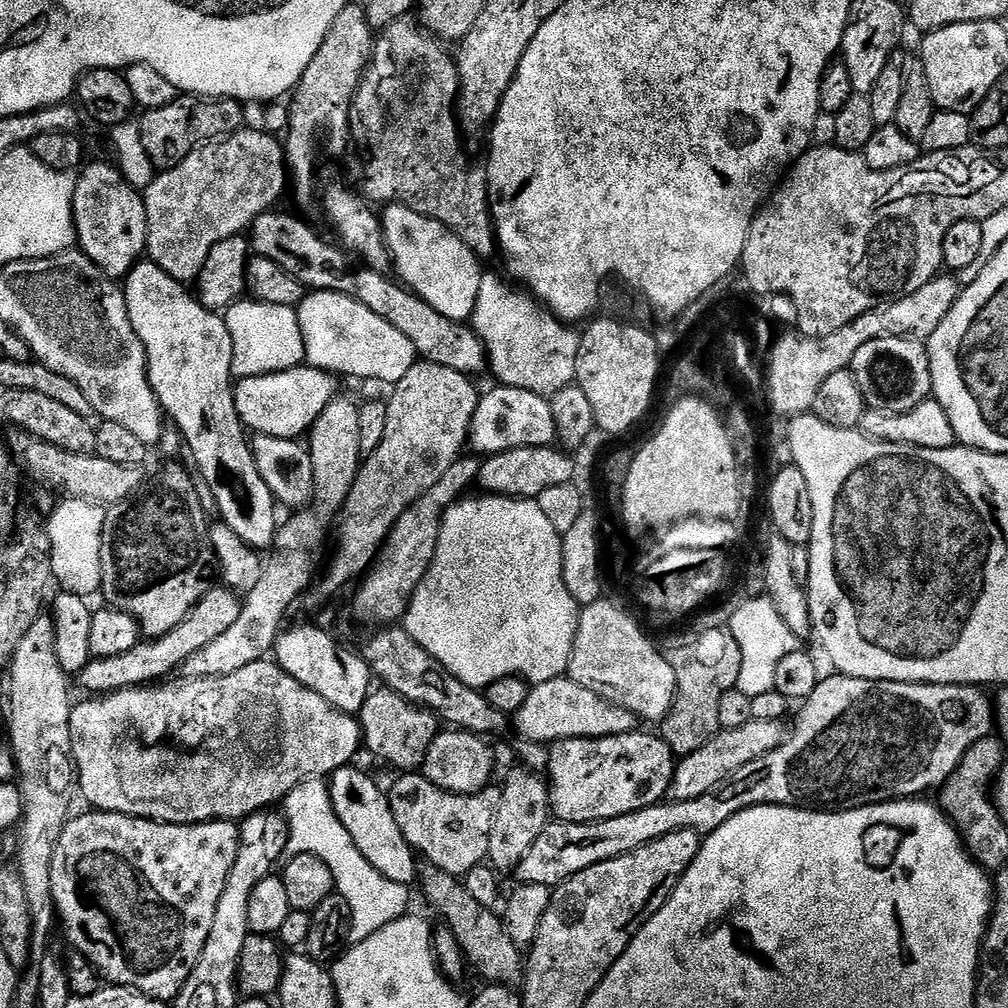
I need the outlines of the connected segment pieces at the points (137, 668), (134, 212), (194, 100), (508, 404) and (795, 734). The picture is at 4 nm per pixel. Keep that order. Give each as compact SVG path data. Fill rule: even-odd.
M209 587L200 601L190 610L190 614L170 634L145 639L136 644L134 650L126 650L126 654L114 654L114 658L91 659L84 669L78 673L78 680L88 694L107 694L120 692L124 688L139 688L161 681L167 672L179 669L190 658L190 654L198 654L202 646L210 646L214 638L226 634L234 622L238 622L238 614L242 600L231 588Z
M86 164L80 174L80 178L75 179L72 194L72 219L76 225L77 247L80 246L79 251L109 279L122 280L147 251L148 227L143 195L110 164Z
M195 94L177 95L170 106L147 110L139 117L142 146L146 146L146 154L150 154L150 162L157 170L172 168L200 145L241 131L246 124L244 108L245 105L239 100Z
M492 386L488 393L480 396L472 429L468 431L468 444L473 453L485 457L526 446L552 446L556 443L554 414L550 414L545 397L530 394L530 390L503 386Z
M839 674L831 675L825 675L817 683L814 691L809 696L803 697L801 704L804 705L801 706L800 713L797 714L796 721L792 724L793 732L791 728L791 731L785 735L784 741L778 747L766 754L762 754L762 758L754 758L754 762L746 762L746 766L742 766L742 770L734 770L734 774L730 774L730 778L718 782L718 786L714 786L714 790L702 794L702 798L690 798L686 802L668 800L659 804L651 804L642 810L634 810L630 814L622 814L618 818L599 820L589 824L550 822L542 830L542 834L538 834L534 846L530 846L530 850L526 850L522 862L518 862L518 866L514 869L515 883L537 884L538 886L555 889L556 885L565 884L574 874L578 874L582 870L590 870L590 866L598 866L598 862L606 862L610 858L618 858L622 854L630 854L630 850L638 850L658 838L666 838L666 834L674 834L678 830L694 830L701 834L715 834L719 828L724 827L726 822L730 822L734 818L734 814L755 810L758 806L766 806L767 804L778 806L779 808L807 808L818 812L849 812L855 808L865 808L871 804L884 804L888 800L916 798L924 794L927 788L936 790L944 785L948 781L950 774L958 766L958 762L966 754L966 750L970 750L970 746L974 746L974 742L978 742L983 736L993 735L994 704L989 697L987 700L980 693L983 691L979 687L966 684L911 684L910 682L894 682L893 680L867 680L866 678L854 678L853 676L842 676Z

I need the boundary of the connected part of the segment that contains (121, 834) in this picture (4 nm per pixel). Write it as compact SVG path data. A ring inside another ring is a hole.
M88 810L85 816L73 815L58 838L54 862L50 866L50 886L56 903L59 927L64 927L64 932L72 943L71 947L83 954L109 985L135 988L144 996L152 996L155 1000L175 1001L202 954L202 946L206 946L206 938L210 938L210 925L218 910L218 898L222 898L222 890L226 890L226 878L230 878L230 870L234 870L239 849L240 829L230 820L207 820L201 824L163 824L161 820L127 816L121 812Z

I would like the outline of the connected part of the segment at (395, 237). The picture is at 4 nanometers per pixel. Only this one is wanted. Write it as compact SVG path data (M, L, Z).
M404 204L387 205L382 212L382 223L384 241L388 243L388 253L392 255L392 267L399 283L434 306L438 314L451 320L471 321L482 273L481 257L473 254L470 246L442 226L442 222L418 214Z

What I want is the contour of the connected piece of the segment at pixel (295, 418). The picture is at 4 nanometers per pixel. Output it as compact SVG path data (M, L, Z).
M301 366L285 372L271 372L265 376L246 376L237 379L232 397L238 418L249 433L256 436L300 440L305 434L311 433L314 422L318 422L318 414L322 414L322 410L326 410L326 406L330 406L330 402L336 399L338 395L336 384L338 384L337 377L331 372L324 372L320 368L311 366Z

